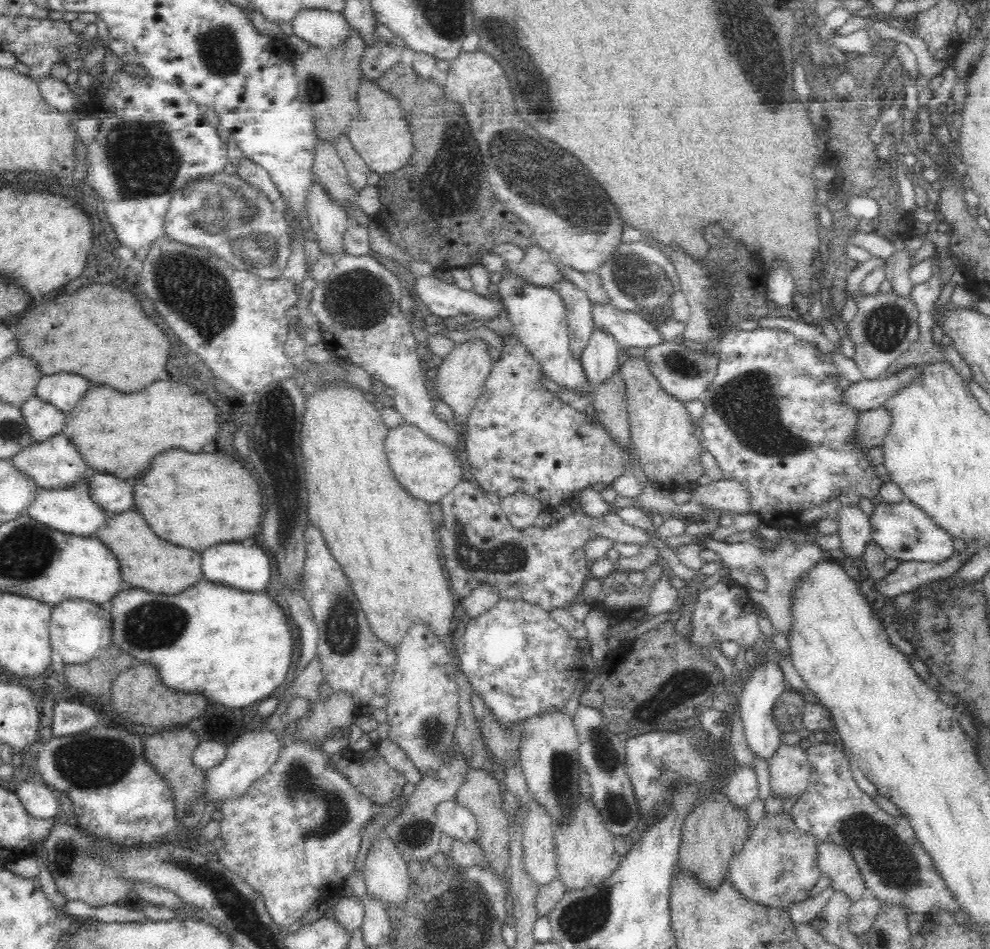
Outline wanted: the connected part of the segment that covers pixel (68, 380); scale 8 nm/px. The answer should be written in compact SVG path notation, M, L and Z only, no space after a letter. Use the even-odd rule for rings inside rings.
M45 374L36 386L35 394L63 413L71 411L88 390L88 380L80 374Z

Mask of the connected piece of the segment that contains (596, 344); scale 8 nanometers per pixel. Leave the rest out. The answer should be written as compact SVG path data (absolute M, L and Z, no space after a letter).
M602 327L593 328L580 358L592 390L597 384L613 377L613 374L619 370L619 350L618 341L612 333L608 333Z

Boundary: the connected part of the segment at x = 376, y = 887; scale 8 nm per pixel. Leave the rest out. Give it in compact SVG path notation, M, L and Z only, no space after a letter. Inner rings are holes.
M386 831L372 840L363 866L366 894L378 897L384 906L397 907L409 889L408 863Z

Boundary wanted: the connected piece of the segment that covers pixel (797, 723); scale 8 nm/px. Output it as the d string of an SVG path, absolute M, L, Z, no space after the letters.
M792 689L780 694L774 704L773 717L781 733L798 732L803 728L803 710L807 699L807 696Z

